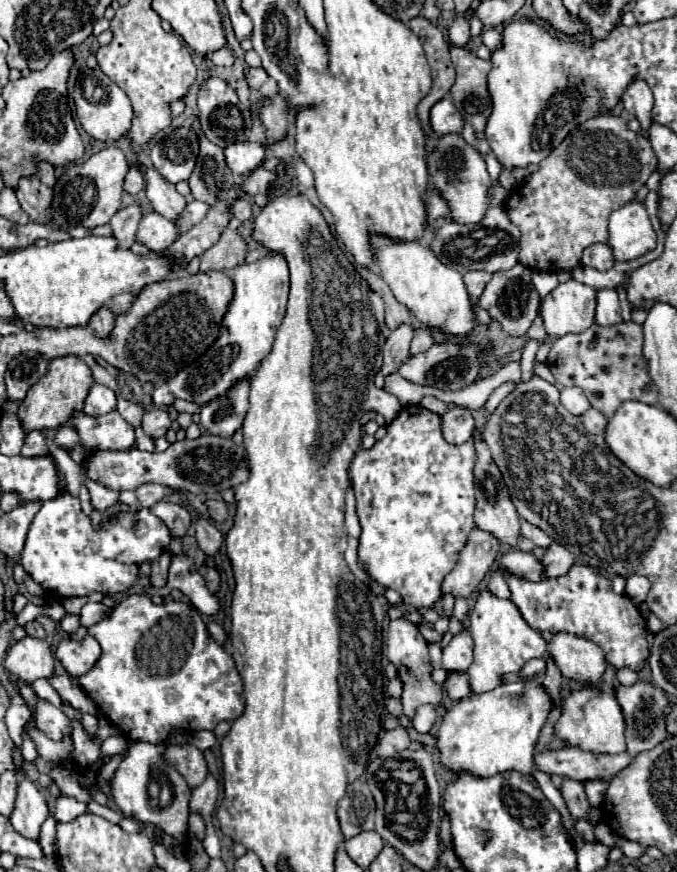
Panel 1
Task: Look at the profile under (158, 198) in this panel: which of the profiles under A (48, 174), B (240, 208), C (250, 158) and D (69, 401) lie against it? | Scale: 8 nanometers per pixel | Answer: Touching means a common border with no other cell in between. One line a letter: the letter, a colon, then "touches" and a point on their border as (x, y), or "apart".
A: apart
B: apart
C: apart
D: apart

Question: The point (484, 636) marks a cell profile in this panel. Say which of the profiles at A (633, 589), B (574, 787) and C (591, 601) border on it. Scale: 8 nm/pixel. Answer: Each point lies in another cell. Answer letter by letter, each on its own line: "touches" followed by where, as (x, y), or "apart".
A: apart
B: apart
C: touches (523, 617)

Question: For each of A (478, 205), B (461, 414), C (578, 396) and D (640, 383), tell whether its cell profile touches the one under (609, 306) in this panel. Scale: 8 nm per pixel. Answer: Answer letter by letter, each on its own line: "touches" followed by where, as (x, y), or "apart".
A: apart
B: apart
C: apart
D: touches (608, 325)

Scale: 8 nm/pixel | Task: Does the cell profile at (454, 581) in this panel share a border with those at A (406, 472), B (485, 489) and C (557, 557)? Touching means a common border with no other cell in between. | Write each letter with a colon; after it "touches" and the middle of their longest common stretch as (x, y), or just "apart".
A: touches (456, 562)
B: touches (489, 533)
C: apart

